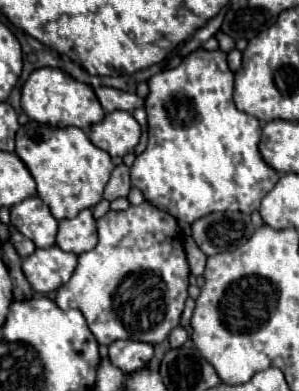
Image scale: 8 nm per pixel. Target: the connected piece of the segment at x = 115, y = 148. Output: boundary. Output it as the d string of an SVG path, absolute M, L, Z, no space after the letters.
M122 111L106 113L106 117L88 131L90 141L112 157L124 157L126 153L132 153L140 141L140 135L142 129L138 121L132 117L132 113Z

